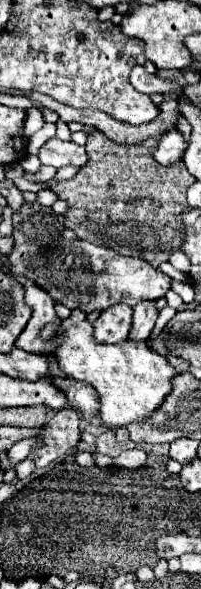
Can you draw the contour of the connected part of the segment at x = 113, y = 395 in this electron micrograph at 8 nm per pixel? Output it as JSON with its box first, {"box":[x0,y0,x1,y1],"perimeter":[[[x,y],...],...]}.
{"box":[39,311,175,427],"perimeter":[[[71,311],[67,319],[57,325],[47,325],[39,339],[55,341],[55,359],[59,369],[73,379],[89,383],[97,395],[103,399],[99,415],[111,427],[125,427],[131,421],[143,421],[151,411],[155,411],[163,397],[171,391],[171,377],[175,369],[165,357],[151,351],[147,341],[123,341],[123,343],[95,343],[93,323],[87,321],[87,313]]]}

